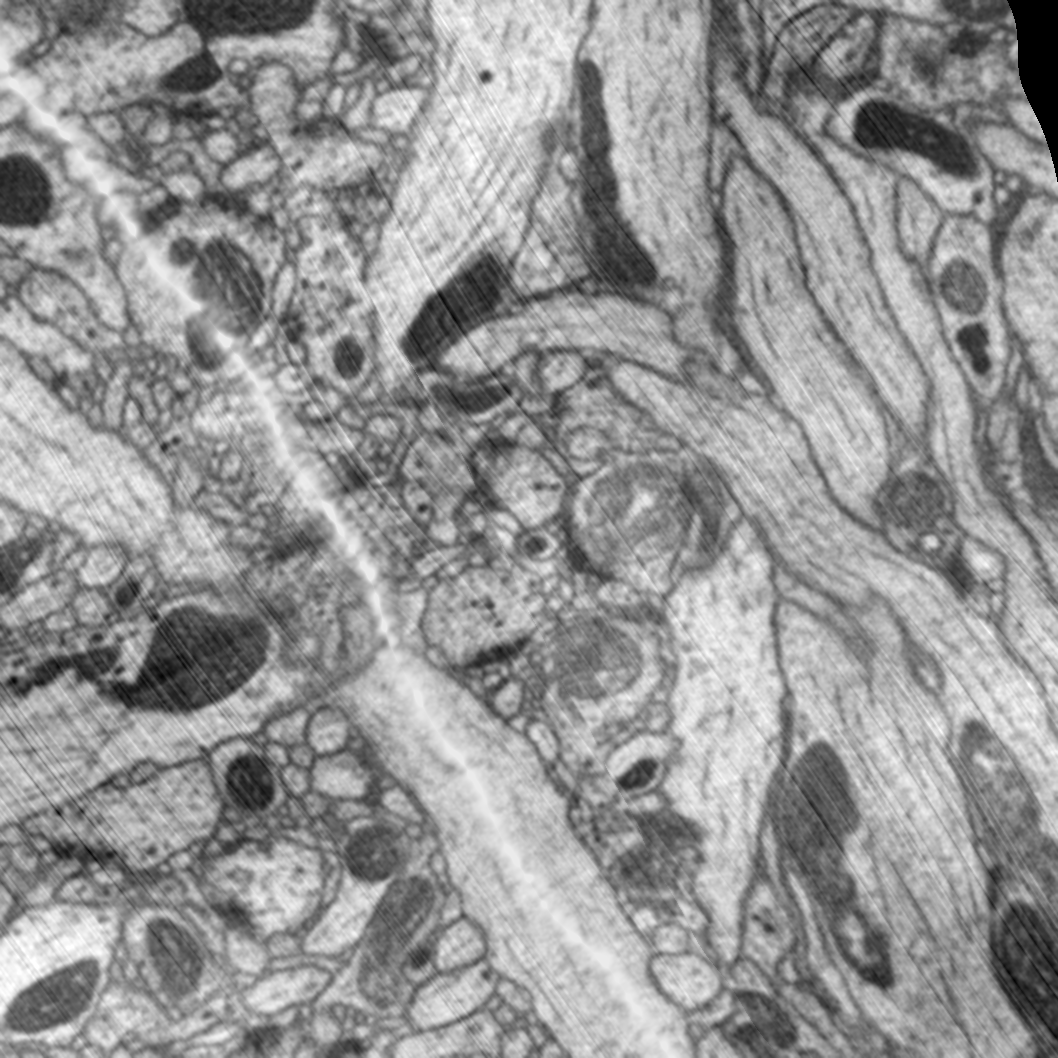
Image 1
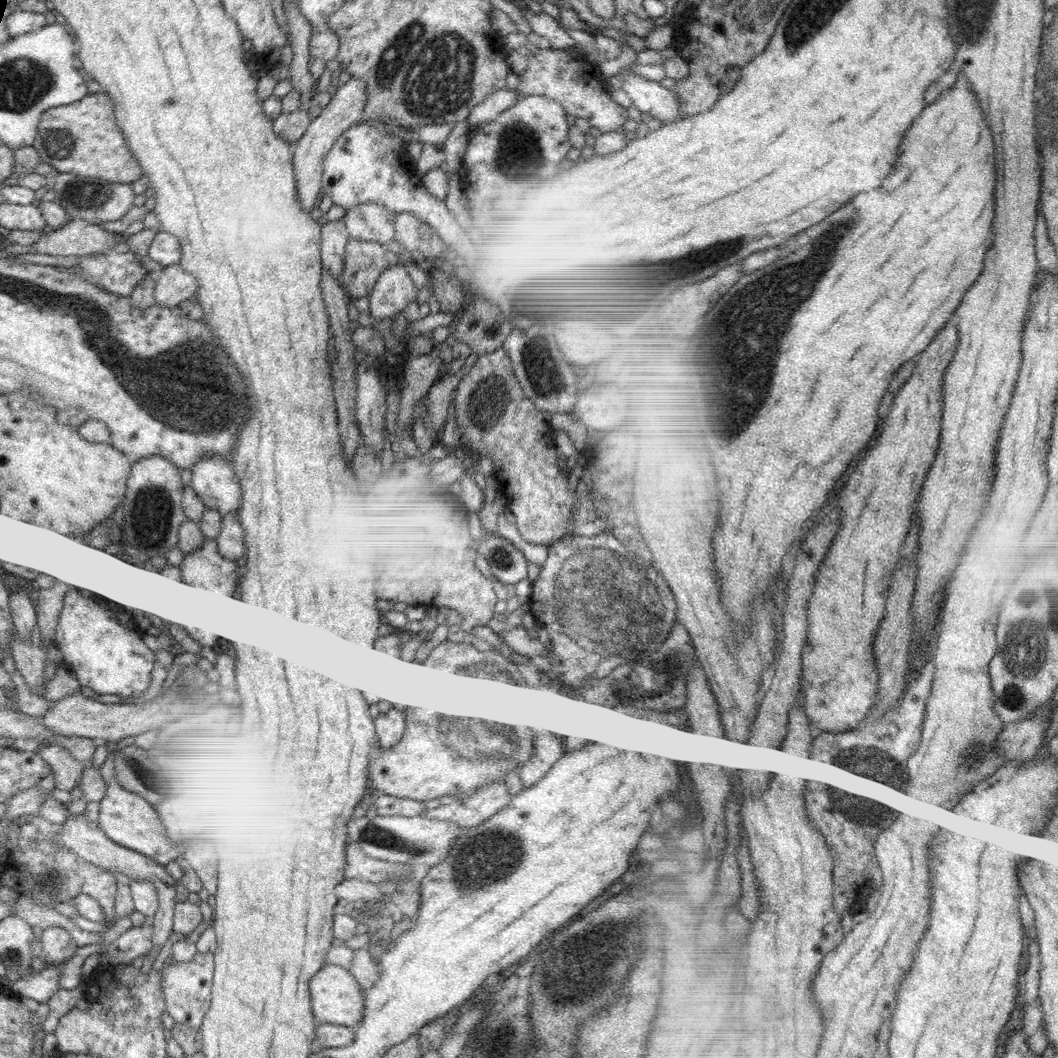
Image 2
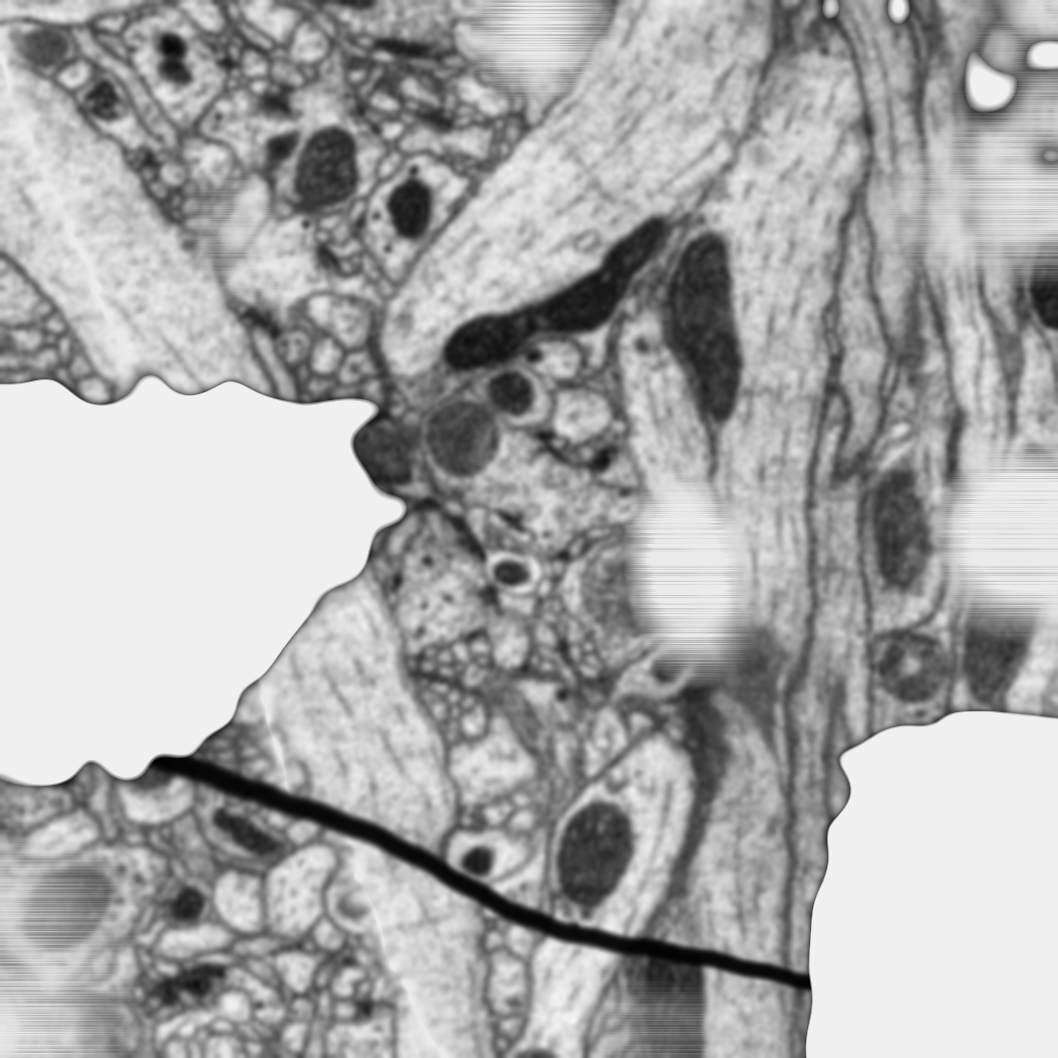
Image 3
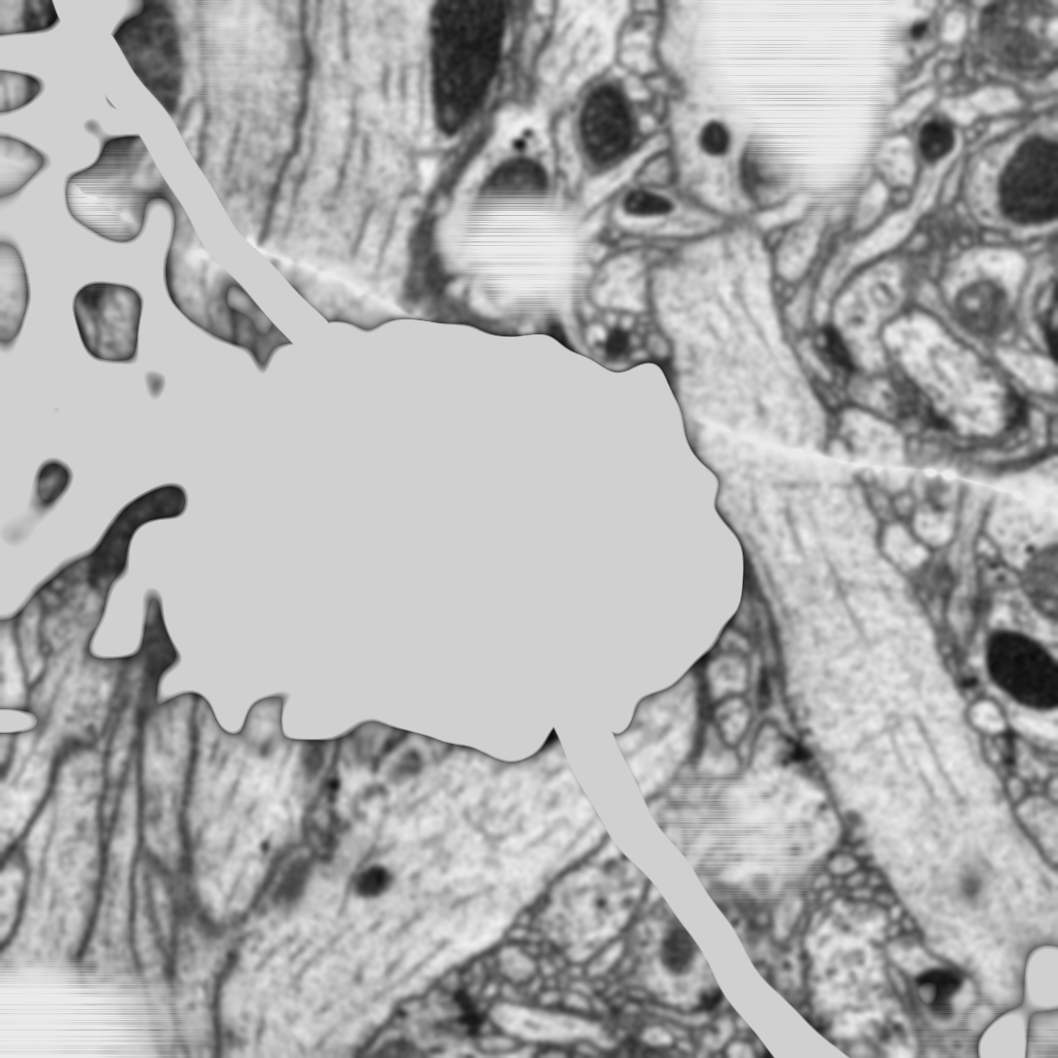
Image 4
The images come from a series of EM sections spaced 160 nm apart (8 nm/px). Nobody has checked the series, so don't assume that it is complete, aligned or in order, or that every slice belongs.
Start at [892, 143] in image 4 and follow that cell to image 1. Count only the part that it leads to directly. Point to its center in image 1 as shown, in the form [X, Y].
[442, 1000]

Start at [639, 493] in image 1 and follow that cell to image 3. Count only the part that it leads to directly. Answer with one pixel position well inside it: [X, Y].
[629, 591]

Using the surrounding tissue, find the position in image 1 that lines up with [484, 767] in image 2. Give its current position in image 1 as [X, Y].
[621, 685]

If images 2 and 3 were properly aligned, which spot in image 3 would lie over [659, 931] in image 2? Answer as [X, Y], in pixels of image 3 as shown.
[749, 887]

